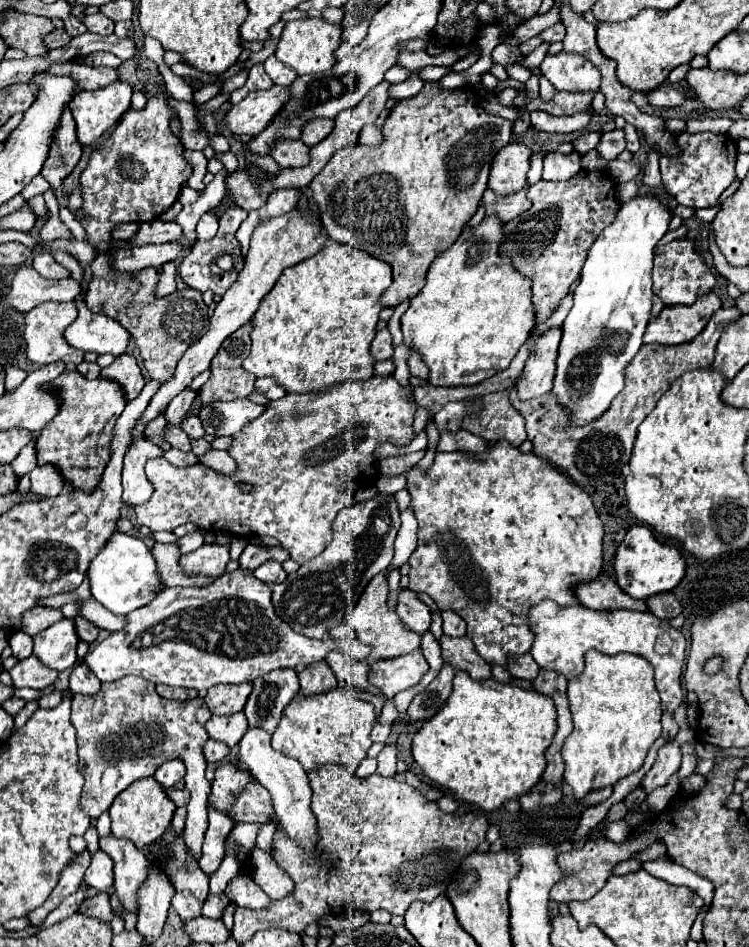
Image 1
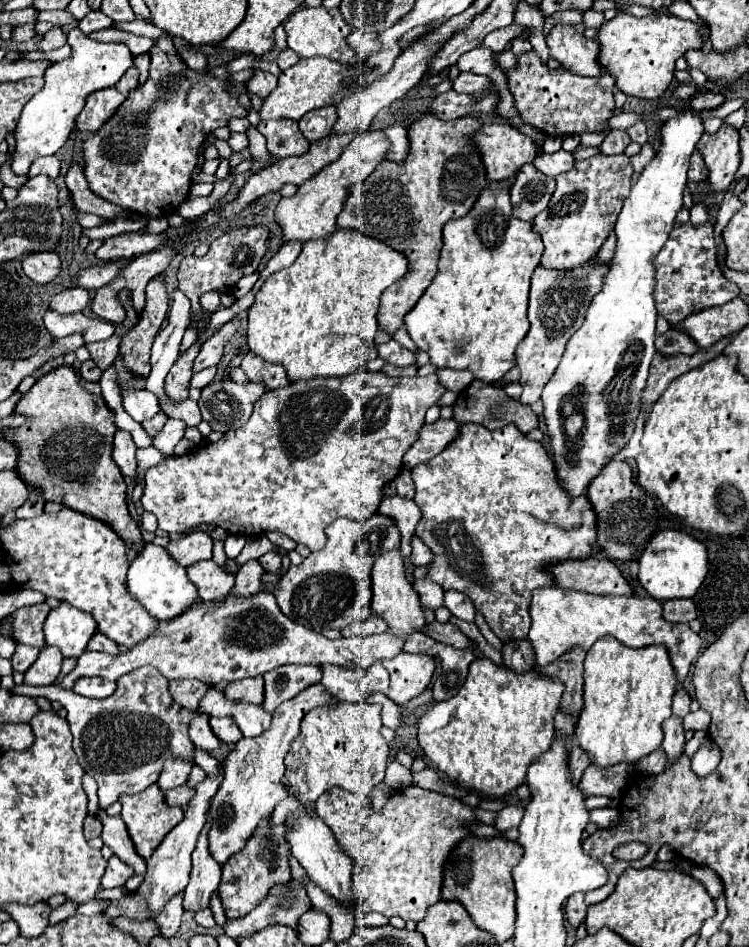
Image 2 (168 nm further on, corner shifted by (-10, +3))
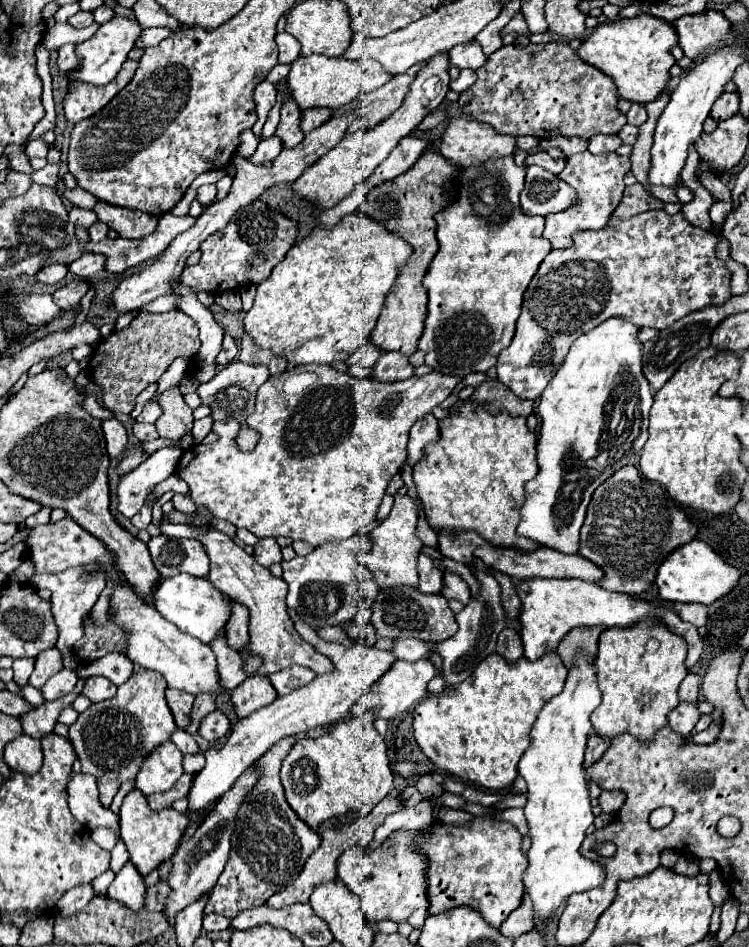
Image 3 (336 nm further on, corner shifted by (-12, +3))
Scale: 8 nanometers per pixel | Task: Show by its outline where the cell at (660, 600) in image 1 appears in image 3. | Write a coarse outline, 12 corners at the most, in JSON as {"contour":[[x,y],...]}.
{"contour":[[686,603],[678,617],[702,627],[706,623],[706,605]]}

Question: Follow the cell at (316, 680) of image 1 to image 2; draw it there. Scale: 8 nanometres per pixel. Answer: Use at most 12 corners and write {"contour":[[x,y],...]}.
{"contour":[[322,683],[242,737],[210,805],[208,851],[224,865],[282,799],[288,743]]}

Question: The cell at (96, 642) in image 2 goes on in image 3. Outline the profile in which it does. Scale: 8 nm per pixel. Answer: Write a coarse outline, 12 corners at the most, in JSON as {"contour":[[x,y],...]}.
{"contour":[[112,651],[80,675],[102,675],[122,685],[132,675],[132,661]]}

